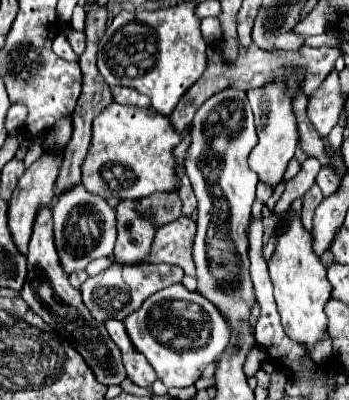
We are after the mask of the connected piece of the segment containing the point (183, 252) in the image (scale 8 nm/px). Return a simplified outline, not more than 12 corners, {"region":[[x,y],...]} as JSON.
{"region":[[181,216],[161,226],[145,262],[177,264],[195,276],[193,234]]}

